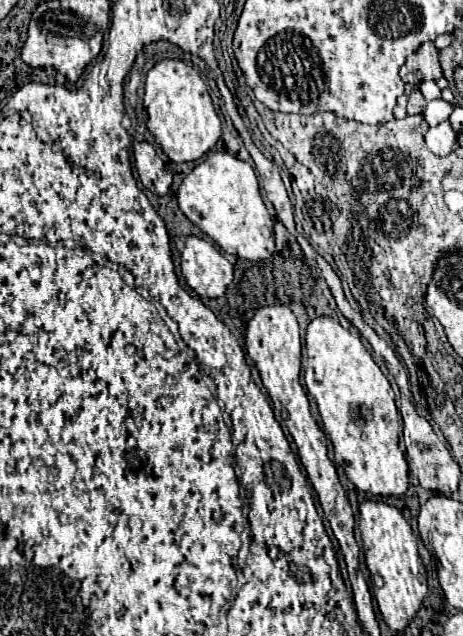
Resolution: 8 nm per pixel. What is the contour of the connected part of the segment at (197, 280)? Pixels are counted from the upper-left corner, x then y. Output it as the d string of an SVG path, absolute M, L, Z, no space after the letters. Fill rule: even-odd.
M188 235L180 255L180 269L186 283L200 297L220 297L232 281L232 265L202 237Z

